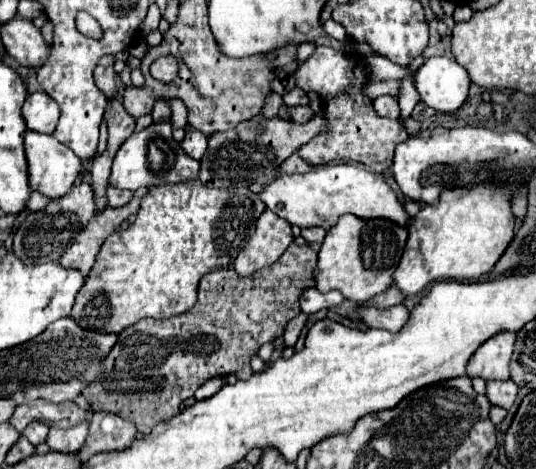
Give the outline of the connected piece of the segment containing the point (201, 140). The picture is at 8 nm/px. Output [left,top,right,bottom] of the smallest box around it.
[180,130,208,160]

